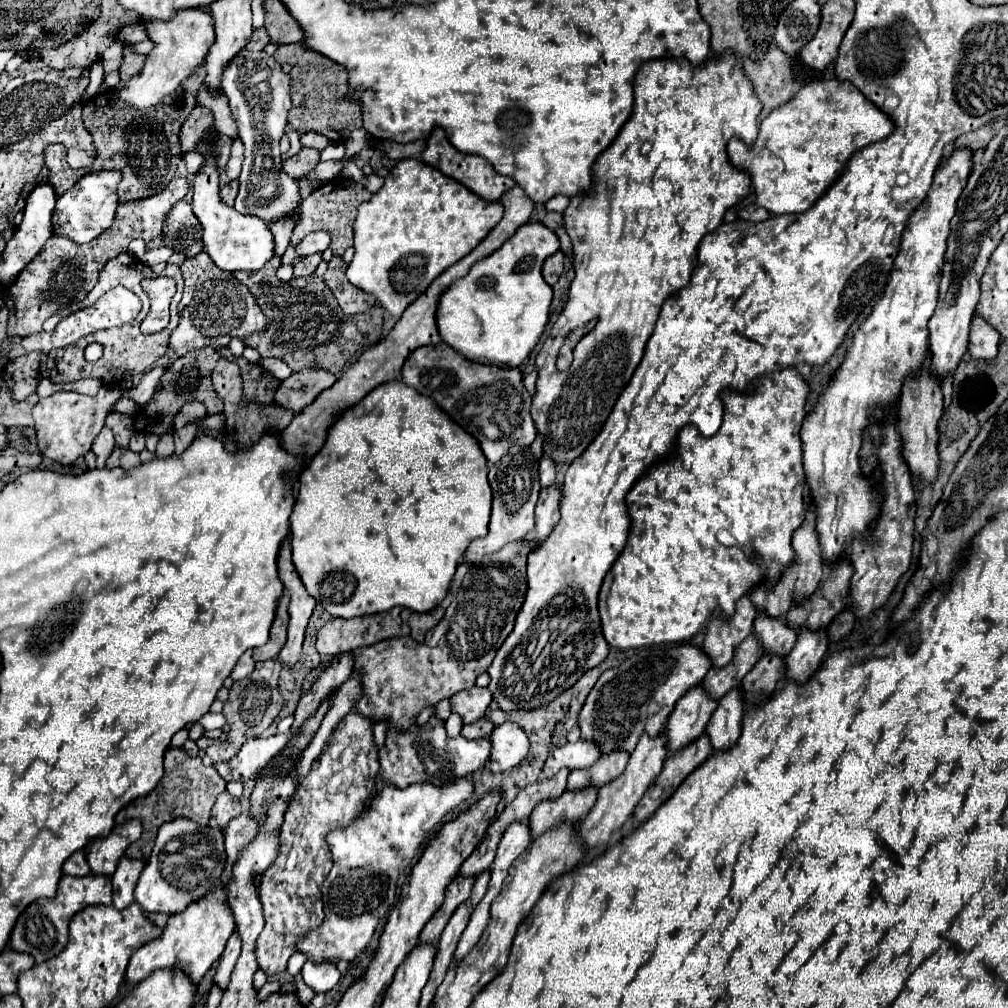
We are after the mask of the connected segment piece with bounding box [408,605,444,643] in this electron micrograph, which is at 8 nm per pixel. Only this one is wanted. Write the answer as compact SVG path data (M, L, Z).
M438 605L436 609L428 611L428 613L412 613L410 617L410 629L412 629L412 637L420 643L424 641L424 635L428 629L432 629L444 615L444 605Z

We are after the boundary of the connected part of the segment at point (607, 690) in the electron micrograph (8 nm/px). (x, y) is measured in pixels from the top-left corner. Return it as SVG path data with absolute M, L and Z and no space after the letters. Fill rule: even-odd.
M692 643L672 645L670 649L640 649L636 657L626 659L620 667L608 669L600 675L580 711L582 739L596 741L602 753L610 753L614 749L632 751L642 733L656 737L656 733L662 731L676 701L694 685L702 683L710 667L710 657L702 647Z

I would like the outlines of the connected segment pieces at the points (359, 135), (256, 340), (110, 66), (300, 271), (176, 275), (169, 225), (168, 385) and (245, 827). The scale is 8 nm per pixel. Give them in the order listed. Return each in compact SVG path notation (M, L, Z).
M364 129L352 131L350 139L344 143L346 145L346 155L358 155L364 147L368 147L368 143L370 143L370 137L368 137L368 133L364 133Z
M272 257L258 271L234 271L234 277L244 283L252 293L256 293L258 303L268 319L268 329L264 333L254 333L244 341L246 347L258 349L262 357L276 357L284 361L292 371L300 369L324 369L332 375L338 375L348 359L364 345L376 345L382 335L382 309L372 307L372 323L370 313L360 315L344 315L330 289L322 279L292 279L290 283L282 283L276 279L276 271L280 267L280 257Z
M116 41L112 47L108 47L104 51L104 57L102 57L102 65L104 65L104 71L114 71L120 67L122 63L122 43Z
M308 255L304 257L304 261L300 261L298 265L294 265L294 277L308 277L316 271L316 267L320 265L322 255Z
M167 264L164 271L161 273L162 276L170 277L175 280L176 283L176 294L183 294L183 276L179 266L174 264Z
M186 201L176 203L166 219L162 229L164 245L174 249L184 257L196 257L204 247L200 241L200 221L192 213L192 205Z
M198 349L198 351L192 351L192 353L186 353L184 357L176 359L162 375L162 381L160 381L160 387L156 389L154 397L142 405L134 417L134 427L138 433L154 433L154 435L172 435L174 429L172 429L172 419L174 415L182 409L182 405L186 401L200 401L206 405L208 409L208 415L216 415L216 413L222 413L224 411L224 403L222 399L216 395L214 387L212 387L212 381L210 381L210 375L212 375L212 369L216 367L218 359L230 359L232 353L230 349Z
M242 813L240 817L232 819L228 827L224 829L224 845L226 845L226 869L222 873L222 885L228 883L228 873L232 871L232 861L236 859L236 851L240 851L248 841L256 837L256 819L250 817L250 813Z

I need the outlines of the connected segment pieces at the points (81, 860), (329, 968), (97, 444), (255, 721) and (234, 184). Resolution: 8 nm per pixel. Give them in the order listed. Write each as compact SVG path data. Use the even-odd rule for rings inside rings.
M76 851L74 855L70 855L62 869L64 869L64 875L74 875L74 877L90 875L90 865L84 857L84 851Z
M310 961L304 965L302 969L302 977L304 983L314 989L314 993L328 993L330 989L334 989L340 981L340 971L336 969L334 963L326 961L326 963L316 963L312 965Z
M104 427L100 433L98 433L98 437L94 439L94 443L92 443L92 451L94 451L94 455L96 455L96 465L102 469L104 465L106 465L106 459L110 457L110 453L114 451L114 437L112 437L112 431L108 429L108 427Z
M278 659L256 663L256 669L252 671L252 675L248 675L246 679L234 681L234 685L230 689L230 697L224 703L224 711L222 711L224 717L226 717L226 723L230 725L226 745L214 745L214 747L206 749L208 757L214 763L222 763L222 761L232 759L240 751L244 741L260 737L262 731L266 731L272 725L272 721L278 717L278 713L280 713L280 709L284 705L284 699L282 699L282 695L278 691L280 669L282 669L282 665L280 665Z
M230 181L226 187L220 189L220 197L226 205L234 205L234 199L236 199L236 193L238 193L238 181Z

